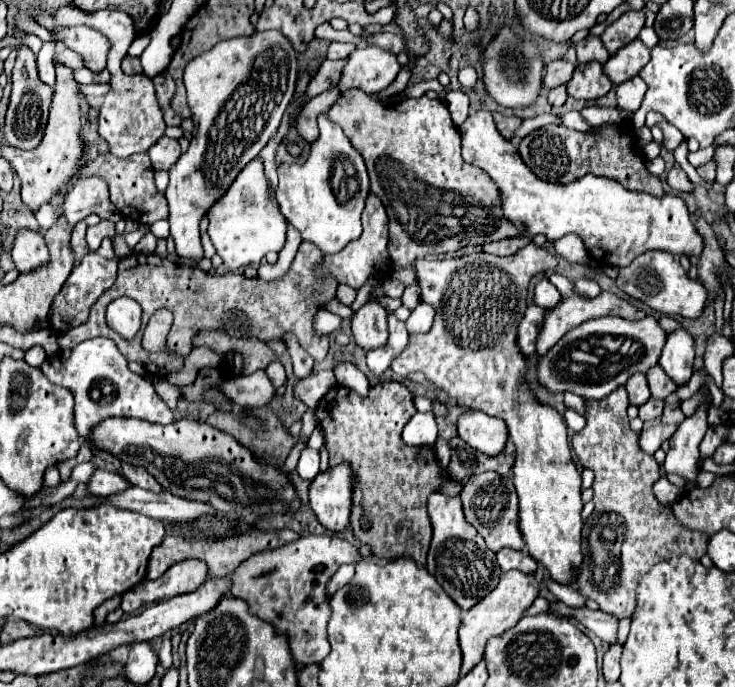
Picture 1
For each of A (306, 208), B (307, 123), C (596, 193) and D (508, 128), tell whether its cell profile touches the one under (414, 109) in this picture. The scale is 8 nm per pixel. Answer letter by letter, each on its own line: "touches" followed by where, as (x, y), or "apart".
A: touches (353, 146)
B: touches (333, 103)
C: touches (492, 181)
D: apart

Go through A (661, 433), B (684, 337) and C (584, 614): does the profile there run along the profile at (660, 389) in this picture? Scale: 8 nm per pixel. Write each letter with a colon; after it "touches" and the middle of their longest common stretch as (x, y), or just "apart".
A: apart
B: touches (668, 375)
C: apart

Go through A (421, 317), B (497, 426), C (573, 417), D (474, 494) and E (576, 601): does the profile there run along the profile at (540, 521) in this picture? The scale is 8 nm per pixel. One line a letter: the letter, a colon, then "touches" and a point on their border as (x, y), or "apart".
A: touches (433, 318)
B: touches (492, 415)
C: touches (566, 423)
D: touches (519, 527)
E: touches (562, 583)

